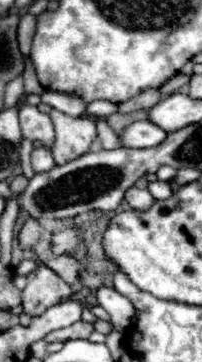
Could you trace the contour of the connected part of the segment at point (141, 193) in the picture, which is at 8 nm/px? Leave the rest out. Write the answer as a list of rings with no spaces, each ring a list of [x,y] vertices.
[[[129,187],[125,193],[125,201],[129,201],[131,209],[137,209],[137,211],[147,211],[155,203],[151,193],[147,189],[139,189],[139,187]]]

